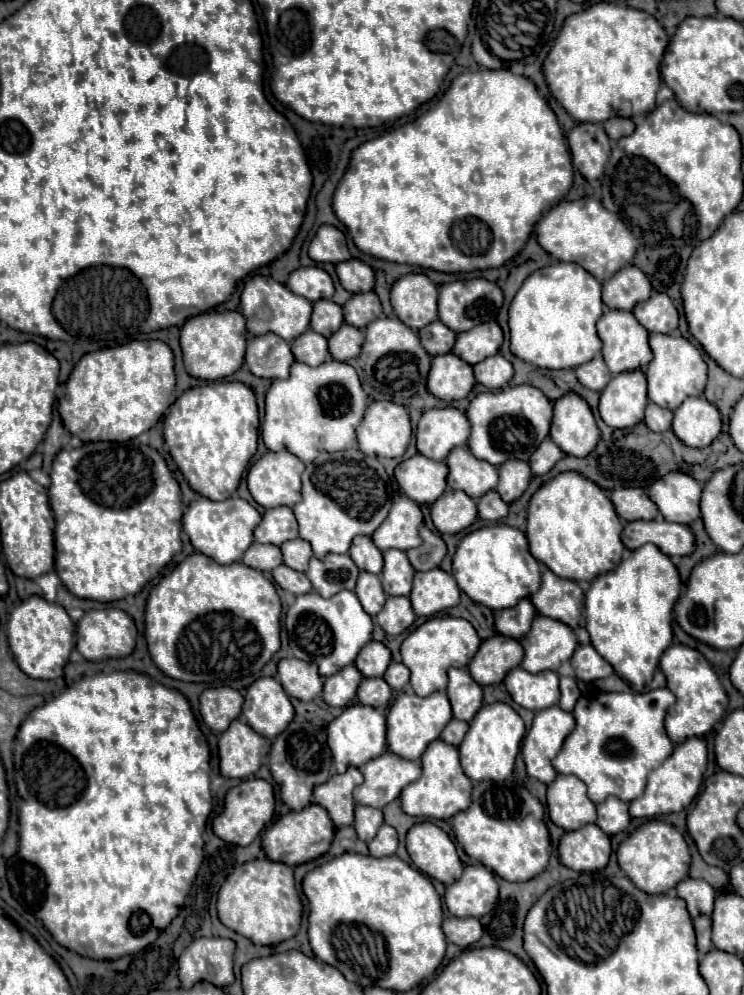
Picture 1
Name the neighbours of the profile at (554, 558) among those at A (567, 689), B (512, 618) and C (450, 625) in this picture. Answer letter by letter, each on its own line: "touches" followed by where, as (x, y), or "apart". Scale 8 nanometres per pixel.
A: apart
B: apart
C: apart

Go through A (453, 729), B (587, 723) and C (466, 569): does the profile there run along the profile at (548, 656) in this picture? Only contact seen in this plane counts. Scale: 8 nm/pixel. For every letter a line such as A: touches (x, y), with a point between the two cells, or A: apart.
A: apart
B: apart
C: apart

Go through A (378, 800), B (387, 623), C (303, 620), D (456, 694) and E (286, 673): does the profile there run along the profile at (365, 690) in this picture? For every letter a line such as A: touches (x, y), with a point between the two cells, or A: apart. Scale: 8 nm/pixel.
A: apart
B: apart
C: apart
D: apart
E: apart

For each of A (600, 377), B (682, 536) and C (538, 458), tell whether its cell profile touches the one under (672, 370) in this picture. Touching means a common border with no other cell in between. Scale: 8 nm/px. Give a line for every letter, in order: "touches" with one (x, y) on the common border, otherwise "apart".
A: apart
B: apart
C: apart

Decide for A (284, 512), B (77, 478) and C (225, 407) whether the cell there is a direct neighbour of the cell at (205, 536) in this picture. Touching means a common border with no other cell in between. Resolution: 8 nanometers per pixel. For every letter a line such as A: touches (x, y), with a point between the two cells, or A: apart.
A: touches (255, 528)
B: touches (181, 520)
C: touches (216, 500)

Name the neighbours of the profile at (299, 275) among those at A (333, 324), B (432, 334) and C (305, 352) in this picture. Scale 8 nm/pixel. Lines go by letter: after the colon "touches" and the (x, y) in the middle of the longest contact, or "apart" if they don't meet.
A: touches (322, 298)
B: apart
C: apart

